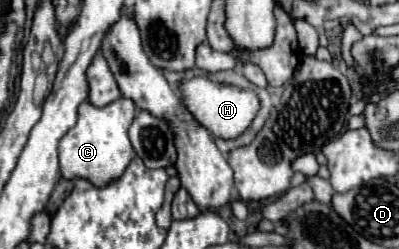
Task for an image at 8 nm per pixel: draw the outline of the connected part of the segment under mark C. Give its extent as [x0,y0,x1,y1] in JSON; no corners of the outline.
[59,98,135,186]

